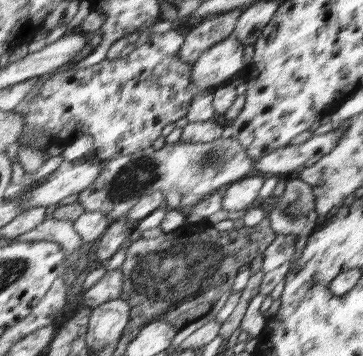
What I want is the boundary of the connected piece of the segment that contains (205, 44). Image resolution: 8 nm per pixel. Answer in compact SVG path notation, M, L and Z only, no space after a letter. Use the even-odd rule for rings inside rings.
M248 6L234 8L234 11L223 13L216 18L203 21L203 23L192 29L186 38L186 44L182 48L182 59L189 64L195 64L201 60L202 54L220 44L224 39L234 33L236 21Z

